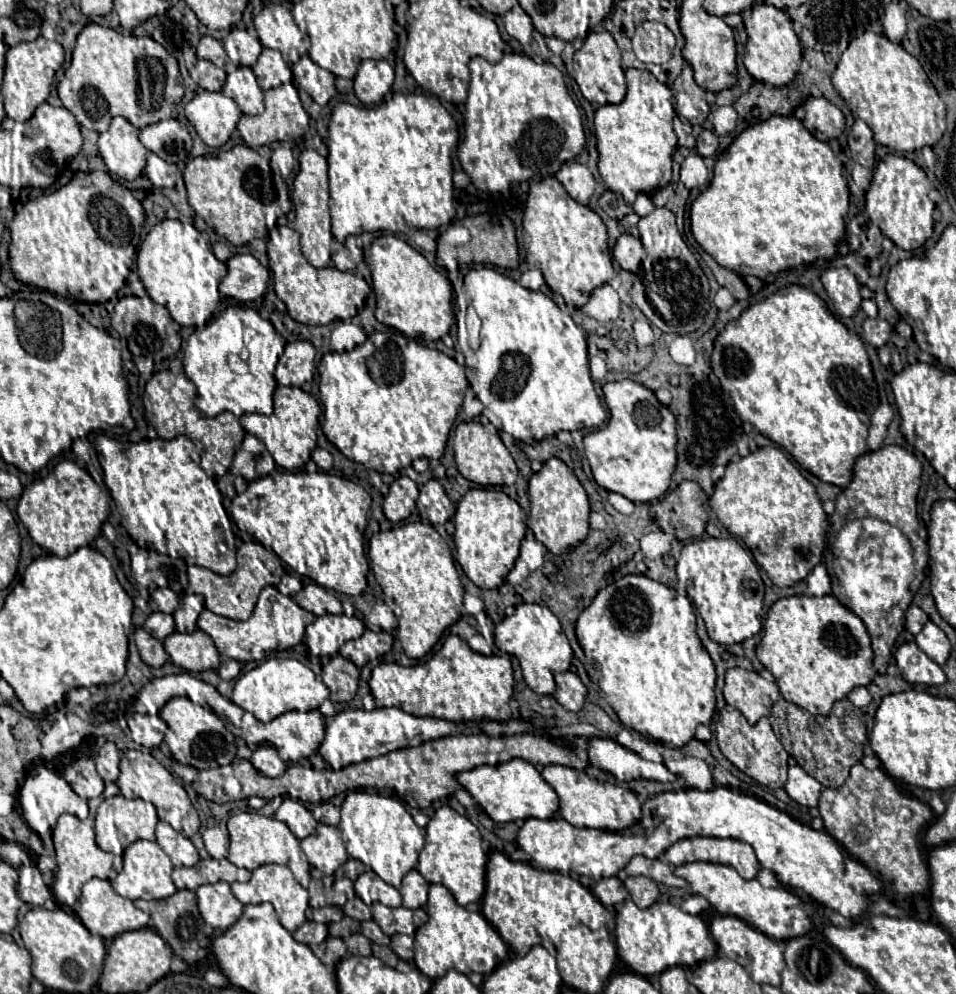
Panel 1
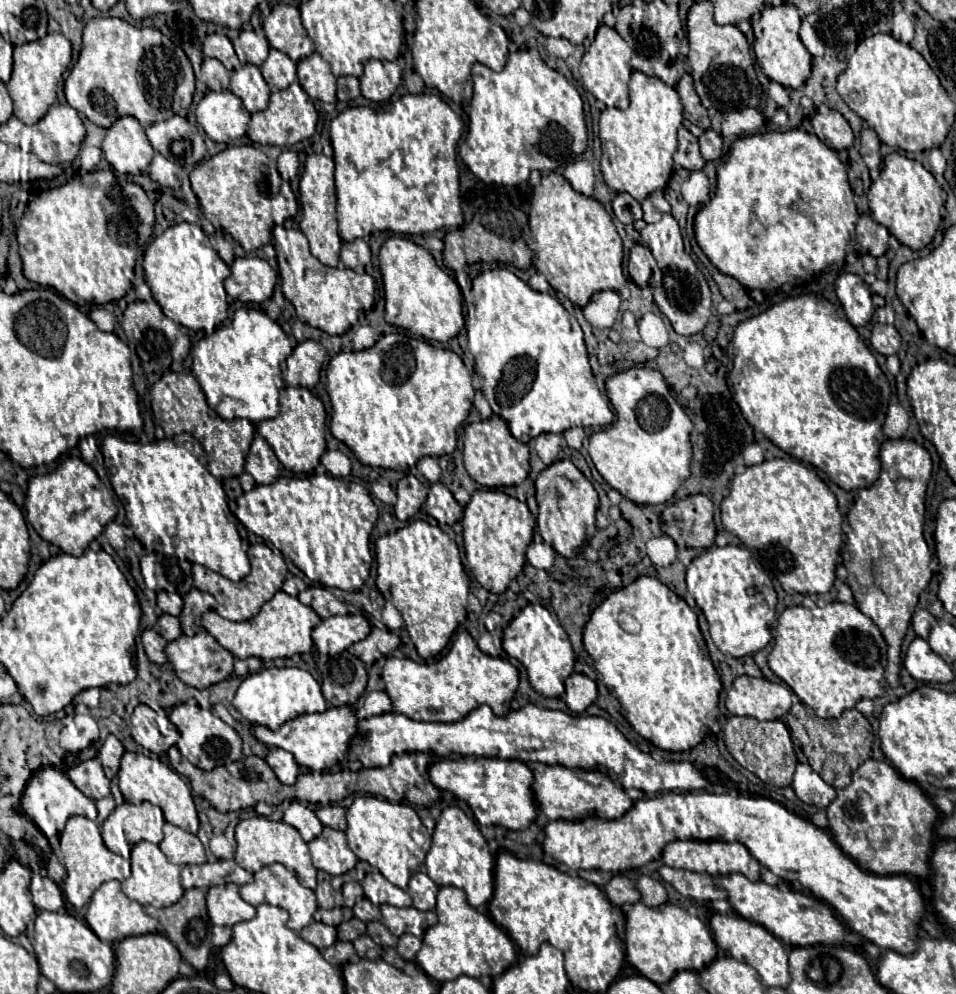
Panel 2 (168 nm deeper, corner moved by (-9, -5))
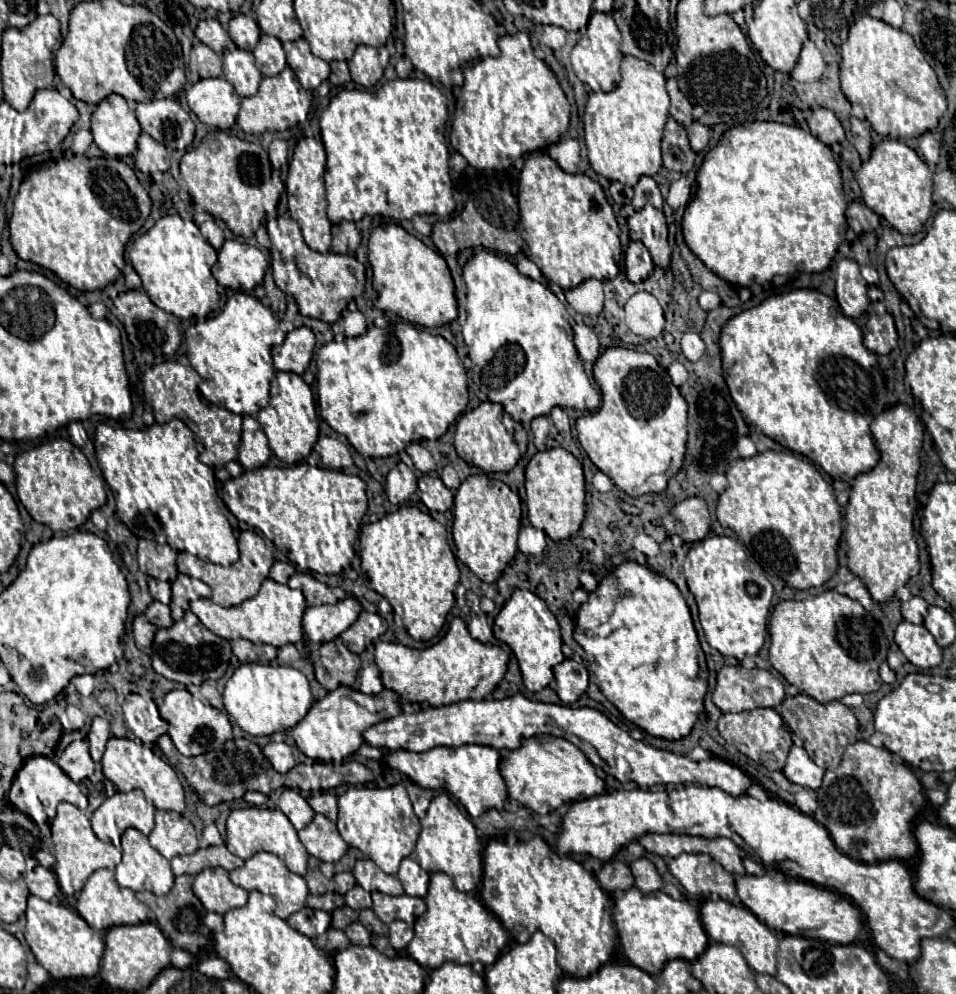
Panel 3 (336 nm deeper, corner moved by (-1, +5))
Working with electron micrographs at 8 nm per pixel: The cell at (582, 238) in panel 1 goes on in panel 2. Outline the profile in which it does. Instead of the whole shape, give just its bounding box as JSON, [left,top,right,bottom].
[526,172,626,308]

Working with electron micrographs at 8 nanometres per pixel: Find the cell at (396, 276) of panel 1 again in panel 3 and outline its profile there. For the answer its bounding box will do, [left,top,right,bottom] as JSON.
[368,222,458,328]

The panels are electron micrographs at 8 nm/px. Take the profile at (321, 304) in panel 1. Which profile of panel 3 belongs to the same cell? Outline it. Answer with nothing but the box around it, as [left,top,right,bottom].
[266,216,364,322]

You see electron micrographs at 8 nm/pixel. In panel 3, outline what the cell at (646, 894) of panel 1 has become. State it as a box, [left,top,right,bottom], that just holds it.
[630,858,662,894]

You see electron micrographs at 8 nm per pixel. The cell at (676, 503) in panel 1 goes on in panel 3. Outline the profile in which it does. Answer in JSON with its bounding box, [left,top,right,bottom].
[664,498,710,542]

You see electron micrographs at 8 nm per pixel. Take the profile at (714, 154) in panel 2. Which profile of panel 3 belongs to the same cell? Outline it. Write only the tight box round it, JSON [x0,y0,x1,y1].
[688,122,710,152]

